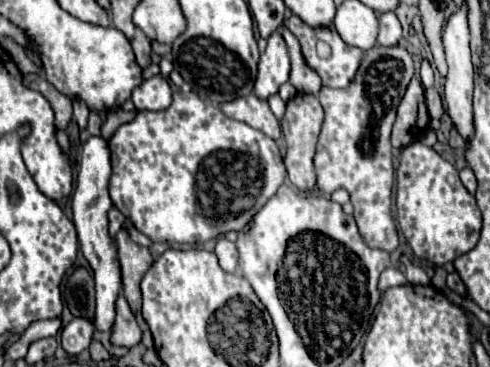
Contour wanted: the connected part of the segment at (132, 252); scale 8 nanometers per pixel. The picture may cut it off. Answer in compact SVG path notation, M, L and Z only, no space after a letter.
M124 228L116 234L116 248L118 248L120 270L122 270L122 292L124 292L126 300L128 300L128 304L130 304L132 314L136 316L136 320L140 324L142 344L146 348L152 348L152 334L148 330L148 324L140 316L140 308L142 308L140 280L144 278L146 270L152 266L154 258L152 258L148 248L138 246L136 242L132 242L132 238L128 236L128 232Z

